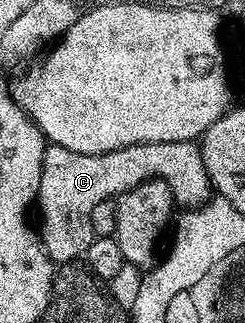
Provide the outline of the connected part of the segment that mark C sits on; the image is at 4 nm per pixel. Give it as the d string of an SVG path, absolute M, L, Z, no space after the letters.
M197 142L137 143L108 153L72 153L72 149L47 146L40 173L36 215L42 218L40 238L50 262L65 265L85 256L94 235L90 214L100 201L117 200L145 179L163 179L179 208L200 207L211 198L210 177Z

